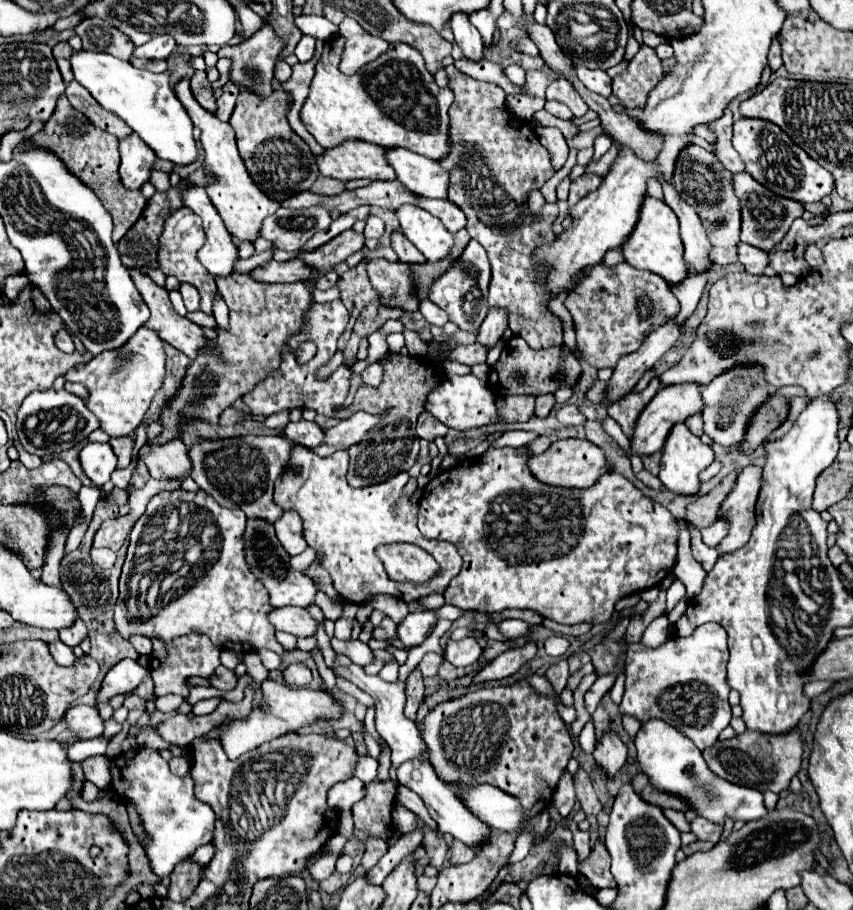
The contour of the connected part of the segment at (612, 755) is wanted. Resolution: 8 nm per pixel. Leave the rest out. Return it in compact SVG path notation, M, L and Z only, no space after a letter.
M608 730L602 736L602 740L596 744L592 756L594 756L594 760L598 764L602 764L602 768L606 770L608 776L614 776L626 764L628 748L626 748L626 744L620 740L620 736L616 732Z

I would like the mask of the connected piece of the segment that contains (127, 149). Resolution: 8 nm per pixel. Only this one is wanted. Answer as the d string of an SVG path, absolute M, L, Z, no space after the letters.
M130 134L126 138L120 138L120 178L128 190L140 190L142 184L150 178L152 170L162 170L166 174L172 172L172 164L156 158L152 150L136 134Z

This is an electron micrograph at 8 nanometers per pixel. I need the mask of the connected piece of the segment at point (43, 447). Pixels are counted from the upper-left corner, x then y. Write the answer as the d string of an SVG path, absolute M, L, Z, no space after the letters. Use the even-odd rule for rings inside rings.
M34 390L30 392L20 410L18 410L18 420L16 420L16 432L18 438L24 446L26 452L36 454L40 458L52 454L52 452L62 452L70 450L82 440L88 438L90 432L100 428L100 420L88 410L86 402L66 390ZM32 418L32 420L28 420Z

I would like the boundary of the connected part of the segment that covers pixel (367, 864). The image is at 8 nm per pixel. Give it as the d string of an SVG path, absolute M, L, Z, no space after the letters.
M370 838L370 840L366 842L366 852L364 852L364 856L362 856L362 866L364 866L366 870L370 870L370 868L386 854L386 850L388 850L388 846L386 846L382 840Z

